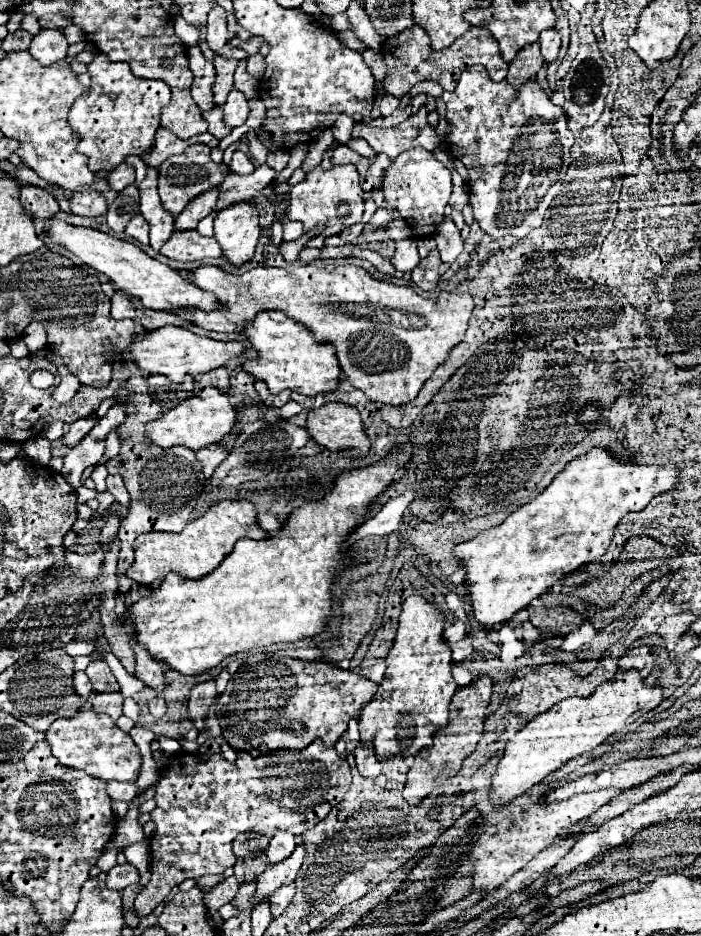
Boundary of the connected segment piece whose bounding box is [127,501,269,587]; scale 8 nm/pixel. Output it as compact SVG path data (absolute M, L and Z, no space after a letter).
M219 501L213 505L203 517L193 519L181 533L145 533L139 535L133 543L135 563L129 567L127 577L151 587L161 583L167 573L175 571L187 579L201 579L203 575L215 571L219 563L233 551L235 543L243 537L251 539L267 539L267 531L263 531L257 523L257 509L251 501Z

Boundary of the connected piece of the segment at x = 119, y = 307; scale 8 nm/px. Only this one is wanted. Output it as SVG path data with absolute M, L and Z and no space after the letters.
M115 291L111 297L111 315L113 319L135 319L135 307L123 291Z

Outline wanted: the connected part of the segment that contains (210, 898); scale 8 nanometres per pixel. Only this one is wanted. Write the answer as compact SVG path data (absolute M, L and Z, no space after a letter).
M227 877L223 883L219 883L215 889L211 889L205 897L205 905L207 905L209 913L213 913L221 905L229 903L237 895L237 889L239 889L239 883L237 883L235 877Z

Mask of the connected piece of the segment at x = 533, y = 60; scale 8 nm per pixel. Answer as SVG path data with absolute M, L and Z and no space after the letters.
M535 42L535 45L525 47L513 63L509 63L507 83L511 83L511 85L527 83L531 77L537 75L541 65L543 65L543 55L541 54L539 42Z

